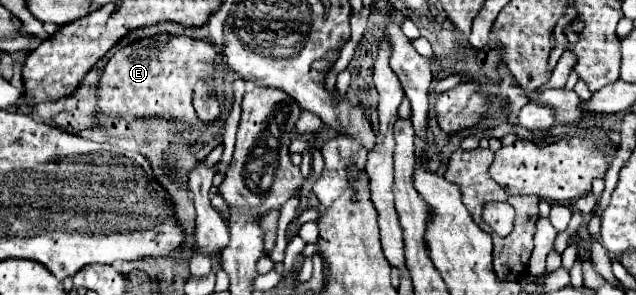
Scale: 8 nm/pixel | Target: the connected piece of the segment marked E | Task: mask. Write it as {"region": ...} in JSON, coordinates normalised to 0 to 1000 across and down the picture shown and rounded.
{"region":[[[242,122],[236,136],[220,136],[192,163],[192,176],[179,183],[157,264],[154,298],[154,359],[170,400],[230,400],[230,393],[277,393],[277,407],[289,434],[321,441],[324,427],[311,407],[302,359],[302,298],[321,264],[330,292],[336,292],[333,237],[336,237],[336,163],[321,136],[302,136],[292,122]]]}

